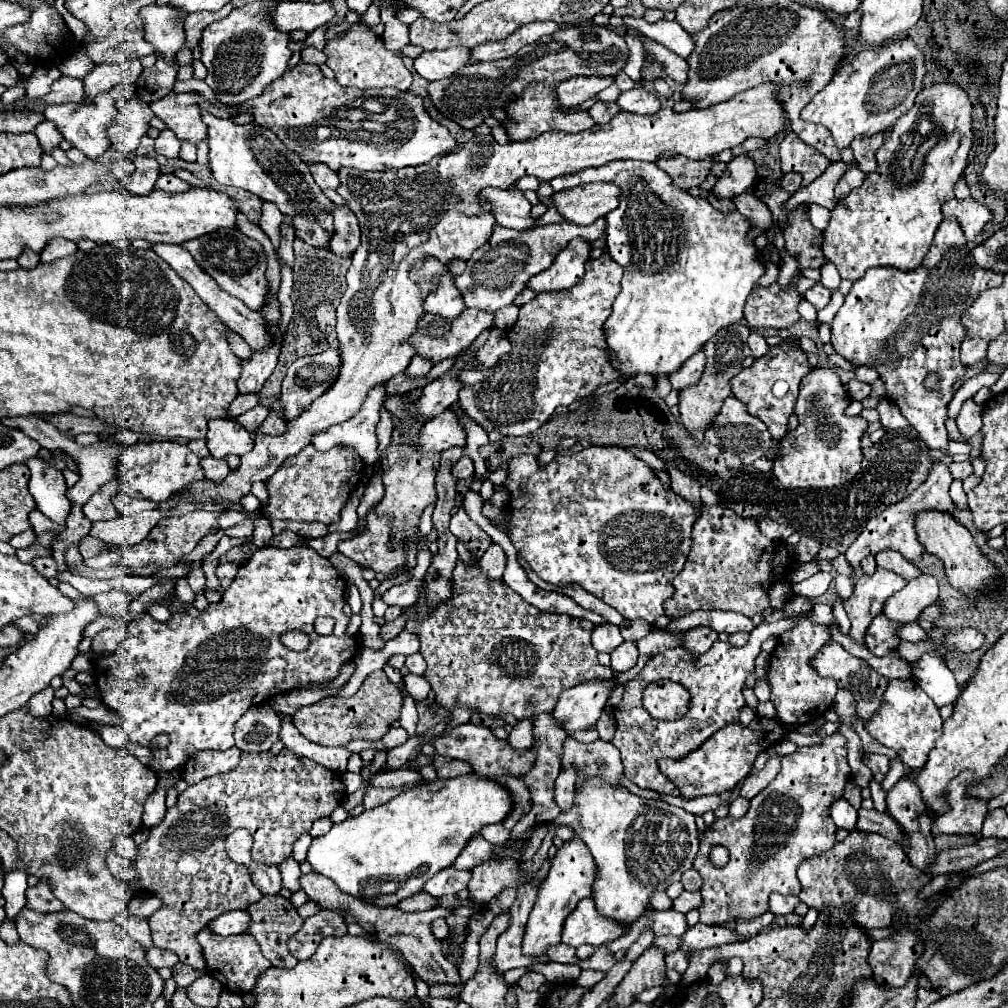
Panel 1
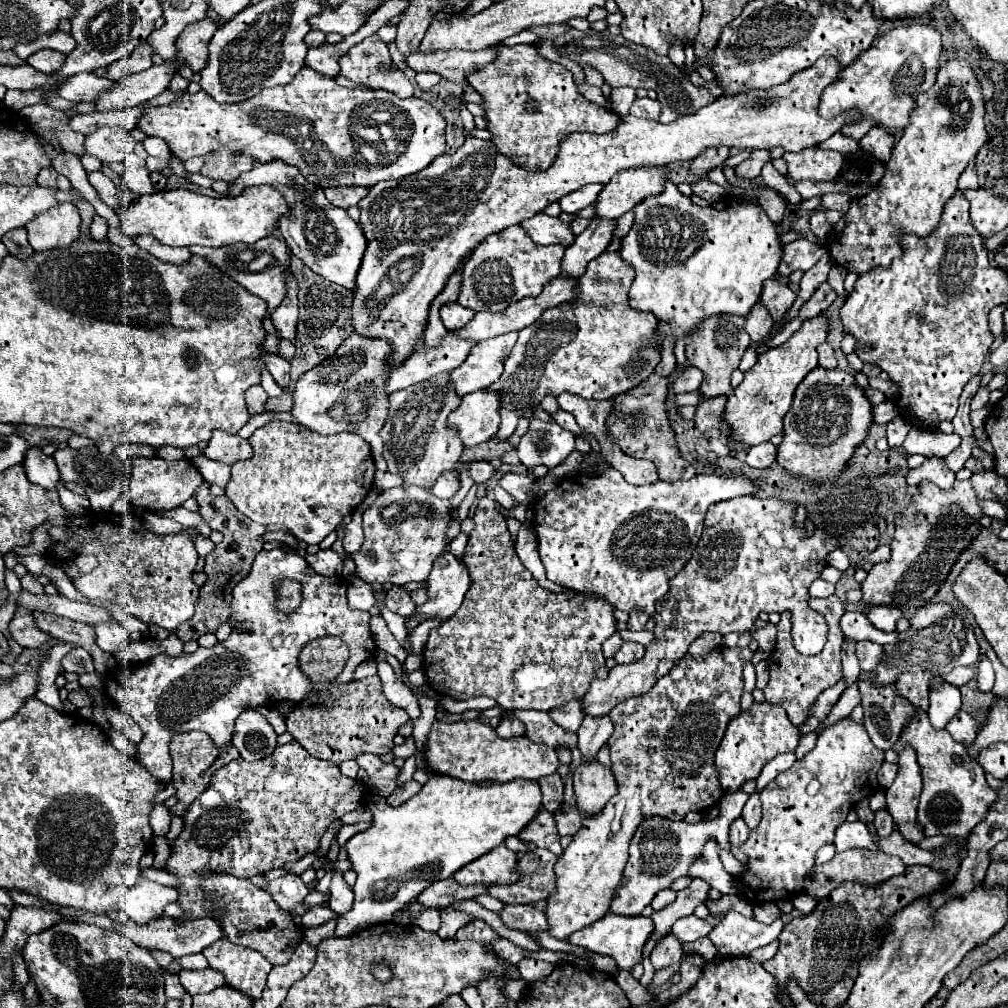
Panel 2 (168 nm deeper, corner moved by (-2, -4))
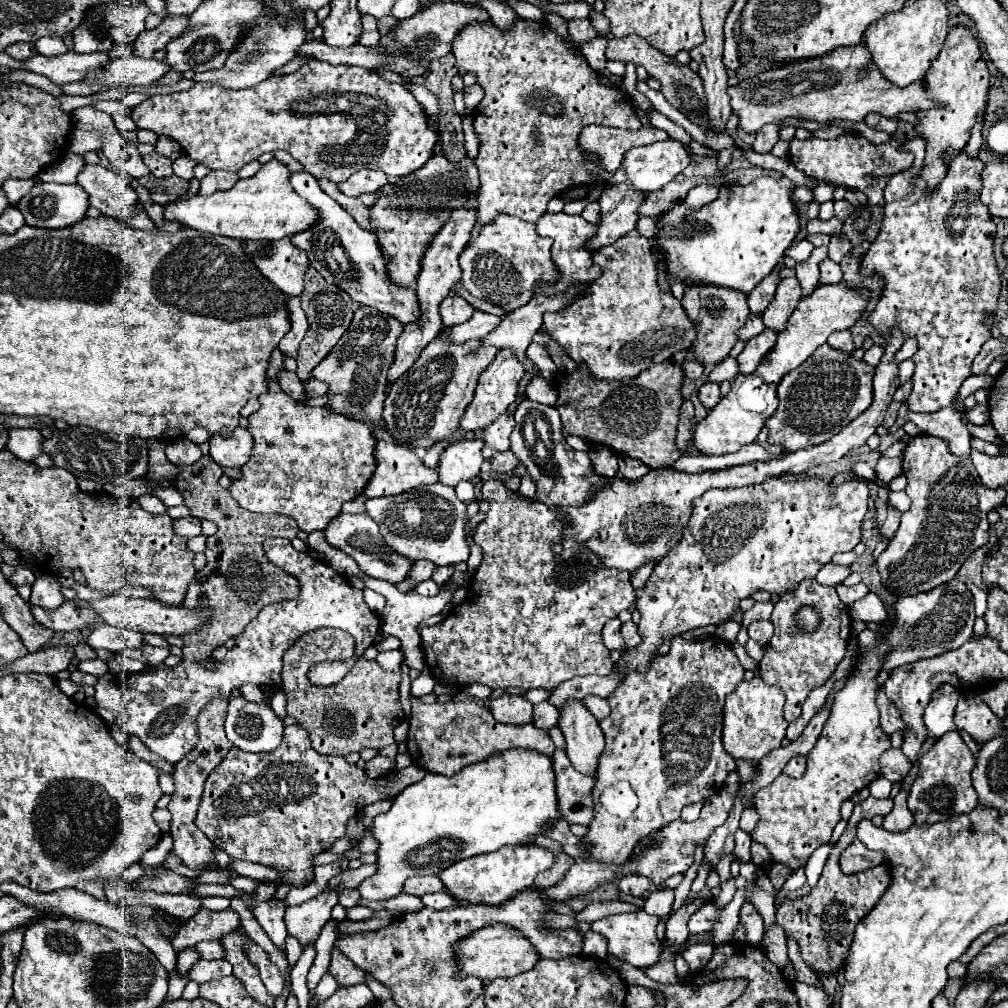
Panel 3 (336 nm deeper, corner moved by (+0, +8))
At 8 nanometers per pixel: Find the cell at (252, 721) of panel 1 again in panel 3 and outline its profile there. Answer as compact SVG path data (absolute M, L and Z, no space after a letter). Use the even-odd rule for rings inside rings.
M243 695L229 699L225 733L235 747L253 753L273 751L281 745L283 727L269 703L247 701Z

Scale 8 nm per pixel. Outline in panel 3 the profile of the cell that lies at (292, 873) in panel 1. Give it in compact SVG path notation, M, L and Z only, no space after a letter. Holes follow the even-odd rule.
M229 877L229 885L233 885L235 889L239 889L239 891L245 891L245 893L253 893L255 889L257 889L257 881L253 881L253 879L247 879L247 877Z

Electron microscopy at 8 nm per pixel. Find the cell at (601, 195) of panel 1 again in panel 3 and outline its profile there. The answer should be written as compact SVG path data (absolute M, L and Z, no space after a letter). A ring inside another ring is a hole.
M667 139L661 143L627 151L623 167L633 177L637 191L657 191L673 181L691 163L691 153L683 141Z

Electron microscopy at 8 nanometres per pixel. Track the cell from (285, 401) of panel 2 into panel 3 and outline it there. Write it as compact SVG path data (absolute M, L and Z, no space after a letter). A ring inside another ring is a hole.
M311 379L305 383L305 391L309 397L321 397L321 395L327 395L329 391L329 385L327 383L321 383L317 379Z

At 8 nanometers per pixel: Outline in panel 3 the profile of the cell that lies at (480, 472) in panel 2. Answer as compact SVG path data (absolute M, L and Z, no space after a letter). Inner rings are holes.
M511 451L497 453L497 455L491 459L491 469L493 469L495 473L509 473L509 471L513 471L517 465L521 465L521 461L519 461L517 455L511 453Z

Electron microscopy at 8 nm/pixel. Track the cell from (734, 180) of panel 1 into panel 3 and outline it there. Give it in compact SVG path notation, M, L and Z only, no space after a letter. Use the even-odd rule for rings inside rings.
M771 123L769 127L761 127L761 131L757 131L753 149L757 153L769 153L773 149L773 145L779 141L779 129L775 123Z

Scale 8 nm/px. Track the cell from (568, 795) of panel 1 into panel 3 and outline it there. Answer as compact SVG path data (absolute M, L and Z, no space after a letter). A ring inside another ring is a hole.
M589 695L589 697L585 697L583 699L583 703L585 703L585 707L597 717L597 719L603 719L603 717L607 717L609 715L609 703L607 703L607 699L601 699L601 697L595 697L595 695Z

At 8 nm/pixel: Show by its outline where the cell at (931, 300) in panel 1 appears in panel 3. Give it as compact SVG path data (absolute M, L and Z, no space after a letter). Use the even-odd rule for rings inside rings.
M909 139L905 149L915 155L909 171L893 175L885 187L885 215L877 239L871 243L863 257L861 273L879 273L885 279L883 295L869 315L881 337L889 335L889 329L897 325L905 337L915 337L919 341L919 351L913 355L913 391L907 399L907 407L915 413L935 413L947 407L957 395L961 383L971 375L971 363L977 357L981 345L991 337L991 331L983 327L983 319L989 309L997 307L997 297L1001 291L1001 273L993 257L993 237L995 223L985 211L985 205L977 195L981 193L981 171L983 163L977 157L967 157L965 151L957 153L947 163L947 175L935 189L927 189L921 183L919 173L925 163L925 139Z

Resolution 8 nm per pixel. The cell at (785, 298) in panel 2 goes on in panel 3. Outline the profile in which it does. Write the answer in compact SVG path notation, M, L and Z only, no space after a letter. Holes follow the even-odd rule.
M797 277L783 279L777 287L777 295L775 295L771 307L763 313L765 327L773 329L777 333L783 331L801 297L803 297L803 293L801 293L801 285L799 285Z

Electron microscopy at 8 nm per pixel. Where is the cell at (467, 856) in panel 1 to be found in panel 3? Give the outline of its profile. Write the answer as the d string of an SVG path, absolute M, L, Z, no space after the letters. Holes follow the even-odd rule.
M537 845L503 847L495 853L485 853L473 859L463 859L461 863L453 863L453 867L449 867L449 871L443 871L439 879L445 883L445 891L457 901L463 901L469 905L479 905L479 903L501 905L513 895L533 887L537 873L549 867L553 867L553 853L543 847L537 847Z

